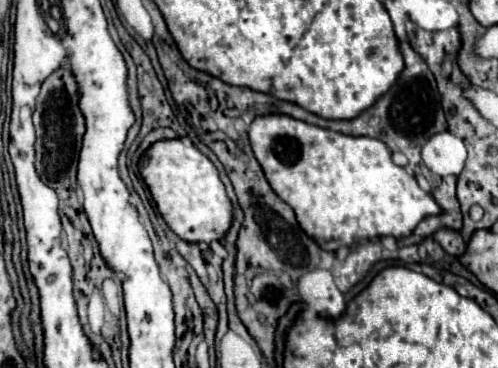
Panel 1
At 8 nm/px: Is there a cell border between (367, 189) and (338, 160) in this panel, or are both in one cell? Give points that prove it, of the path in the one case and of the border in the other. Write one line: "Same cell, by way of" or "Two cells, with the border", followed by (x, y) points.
Same cell, by way of (359, 187)

